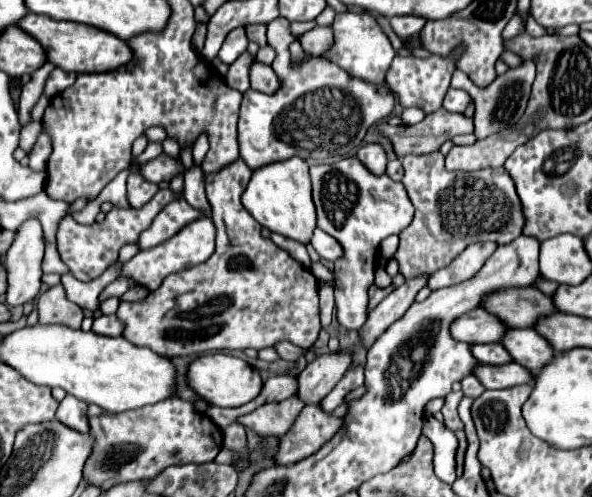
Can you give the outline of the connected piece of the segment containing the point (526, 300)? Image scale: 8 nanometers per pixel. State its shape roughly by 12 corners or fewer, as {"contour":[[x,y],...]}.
{"contour":[[537,287],[497,291],[483,307],[507,327],[533,329],[557,313]]}

